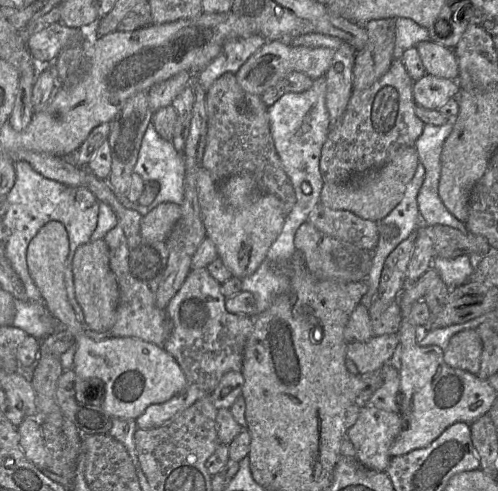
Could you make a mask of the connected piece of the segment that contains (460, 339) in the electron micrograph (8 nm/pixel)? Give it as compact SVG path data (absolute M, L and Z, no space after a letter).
M476 329L455 334L444 350L445 363L454 368L476 375L480 368L482 341Z

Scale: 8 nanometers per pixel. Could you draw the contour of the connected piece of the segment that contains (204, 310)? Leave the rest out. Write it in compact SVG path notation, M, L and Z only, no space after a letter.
M207 268L192 269L183 285L165 308L173 322L173 331L163 348L178 362L186 376L182 391L170 400L152 404L136 419L137 428L150 429L163 425L199 399L211 395L229 371L242 371L246 341L254 327L254 318L227 311L221 284Z

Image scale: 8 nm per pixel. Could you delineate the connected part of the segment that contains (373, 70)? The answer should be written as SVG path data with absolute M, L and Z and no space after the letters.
M394 19L371 20L364 27L368 41L362 50L356 51L353 90L366 89L382 78L395 57Z

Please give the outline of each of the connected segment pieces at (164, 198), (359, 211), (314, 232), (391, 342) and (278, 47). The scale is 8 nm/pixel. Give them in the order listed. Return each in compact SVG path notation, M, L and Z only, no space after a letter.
M186 165L182 166L182 170L184 171L175 173L174 175L157 176L149 180L157 181L160 184L160 191L157 197L149 205L140 205L137 202L132 202L127 198L127 195L119 199L126 208L133 208L143 216L164 202L172 202L181 205L184 201Z
M415 146L405 148L389 163L378 169L357 175L347 183L325 182L322 187L320 202L328 208L350 211L365 220L378 223L401 202L418 163Z
M308 221L297 230L294 245L303 255L308 271L318 279L340 282L366 281L373 262L373 252L325 235Z
M398 334L373 336L366 342L348 343L346 357L356 365L360 374L367 374L387 363L399 344Z
M266 41L234 75L237 83L245 92L260 96L292 72L301 72L312 80L324 76L334 53L335 50L325 47L293 47L286 41Z

